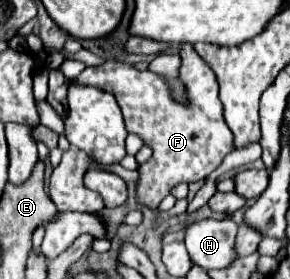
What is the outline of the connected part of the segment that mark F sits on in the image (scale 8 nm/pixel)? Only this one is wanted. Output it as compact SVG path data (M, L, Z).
M183 43L179 55L179 73L183 85L187 87L191 105L165 101L165 91L133 91L133 65L129 63L105 61L101 67L83 69L83 73L73 79L75 83L97 85L105 91L111 91L123 111L127 131L139 135L143 143L153 149L151 159L139 167L137 181L137 201L149 209L157 209L175 185L207 179L209 173L221 165L225 155L235 149L231 129L223 119L223 105L219 103L219 85L215 73L203 59L199 59L199 53L193 49L193 45Z

